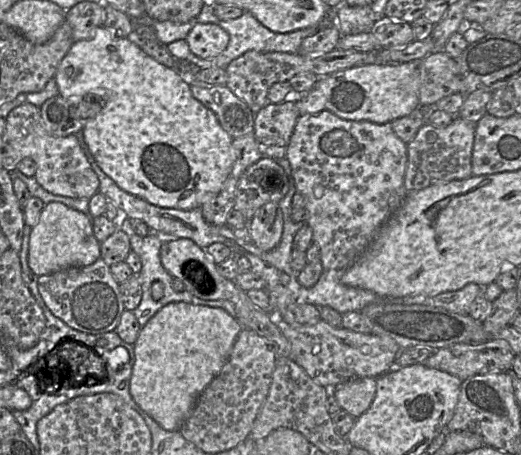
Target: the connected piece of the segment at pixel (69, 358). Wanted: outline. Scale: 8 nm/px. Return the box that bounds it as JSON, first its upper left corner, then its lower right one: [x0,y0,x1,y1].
[58,342,102,387]

